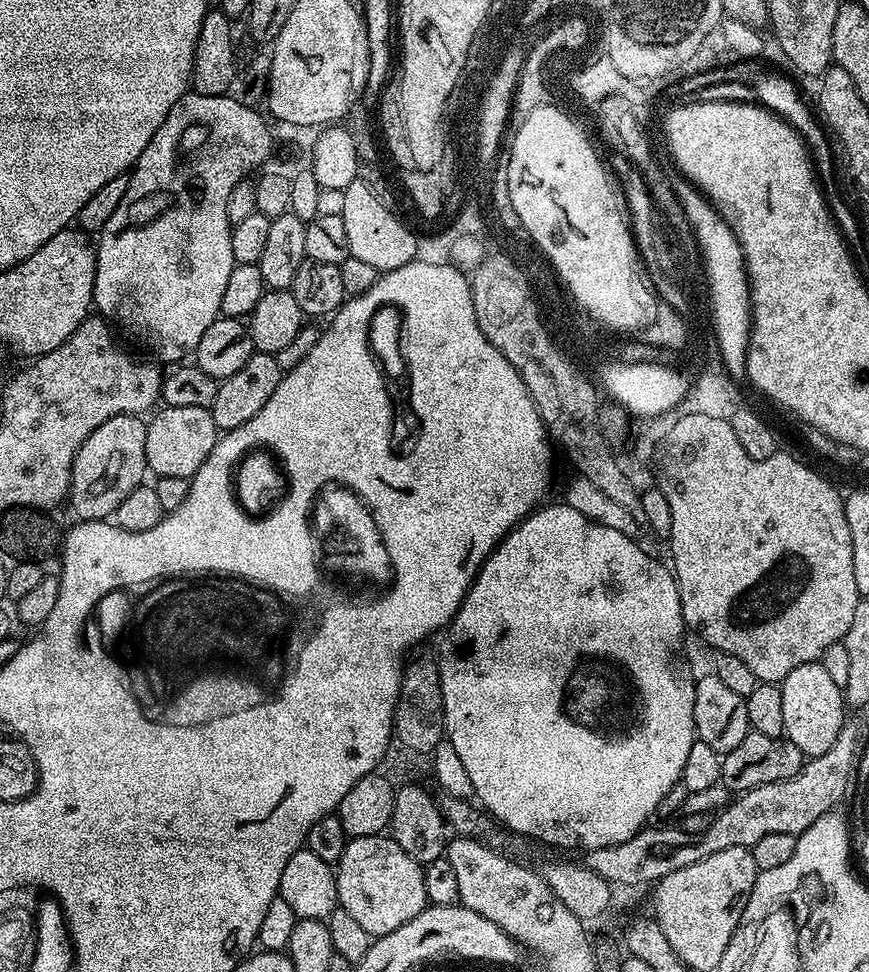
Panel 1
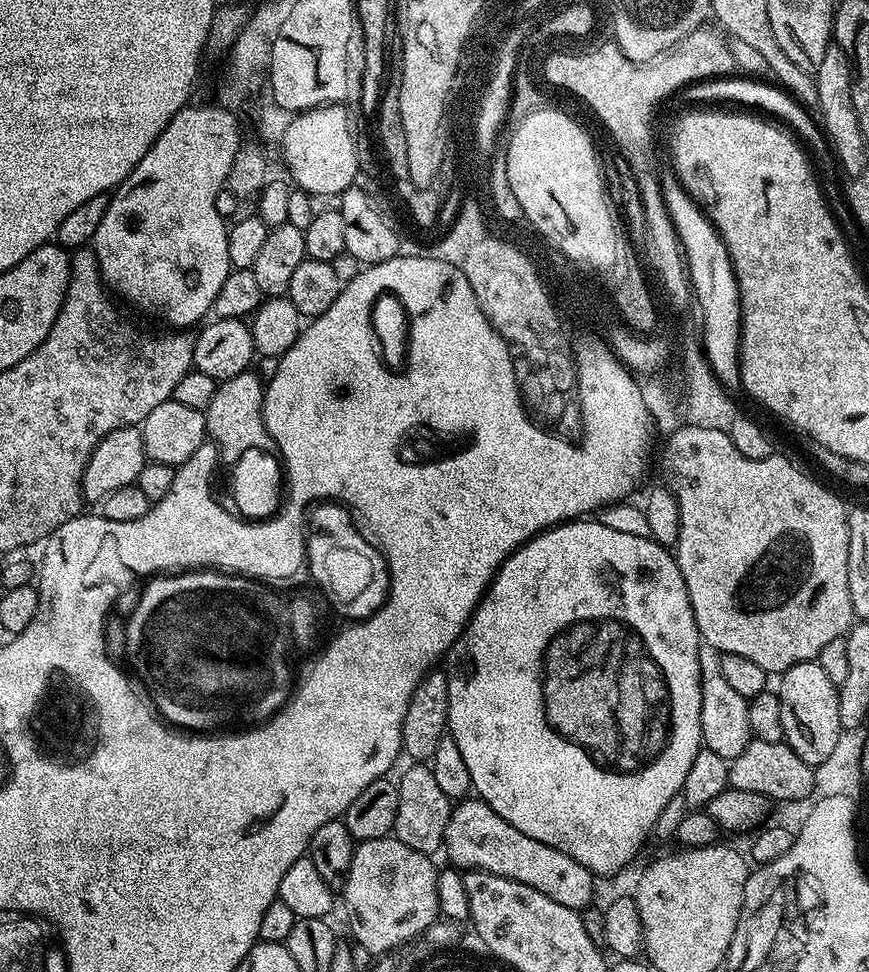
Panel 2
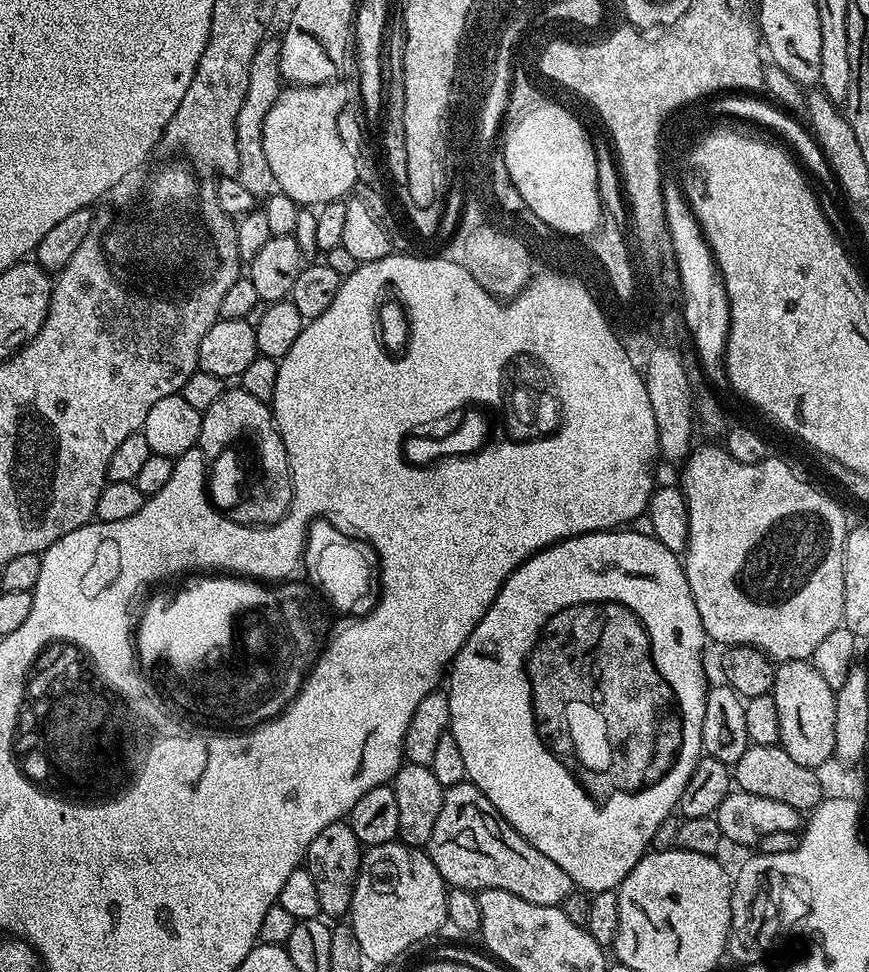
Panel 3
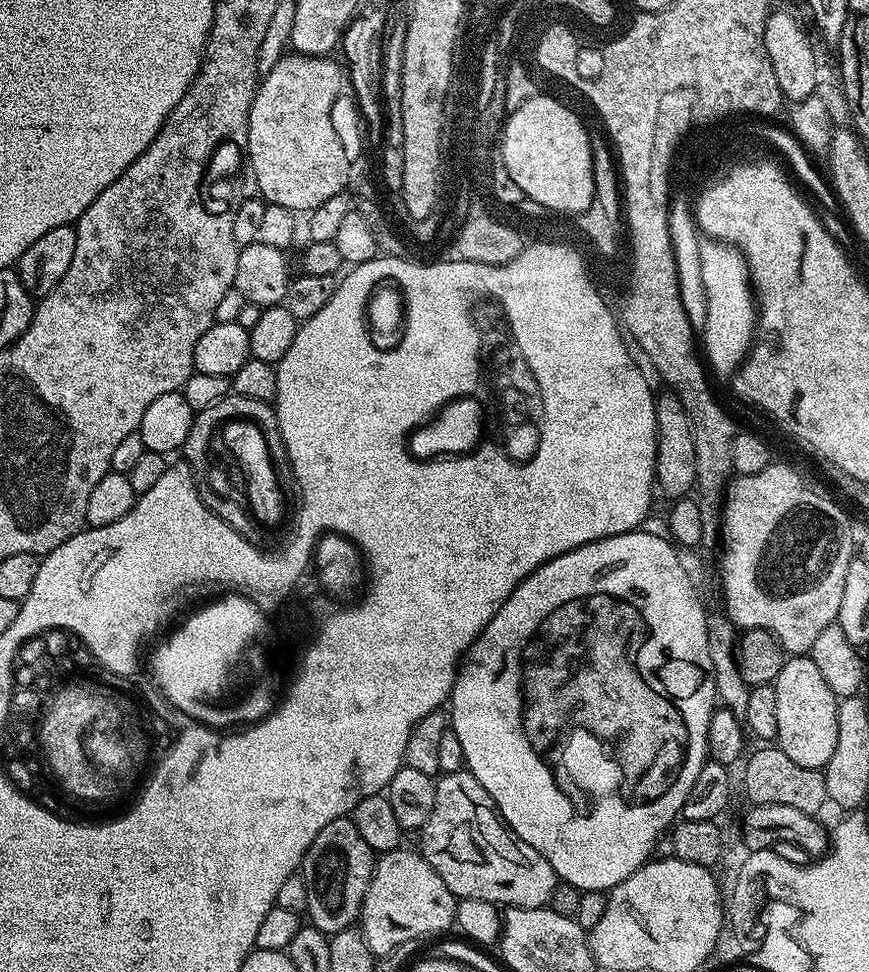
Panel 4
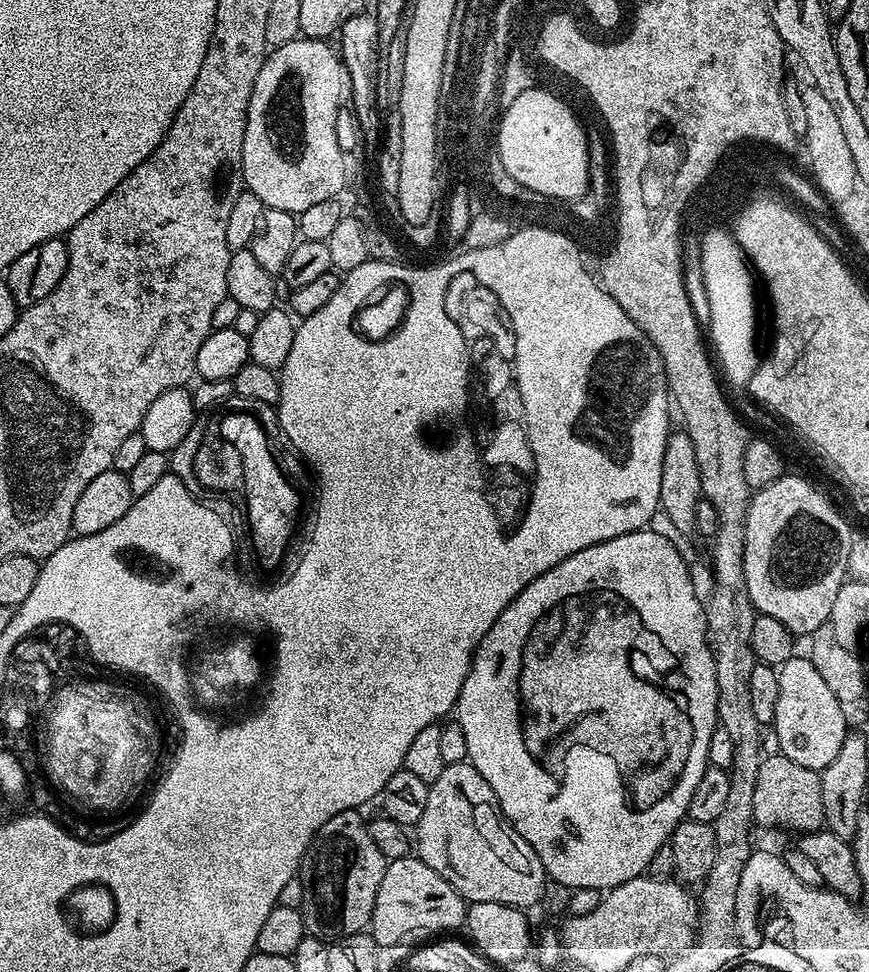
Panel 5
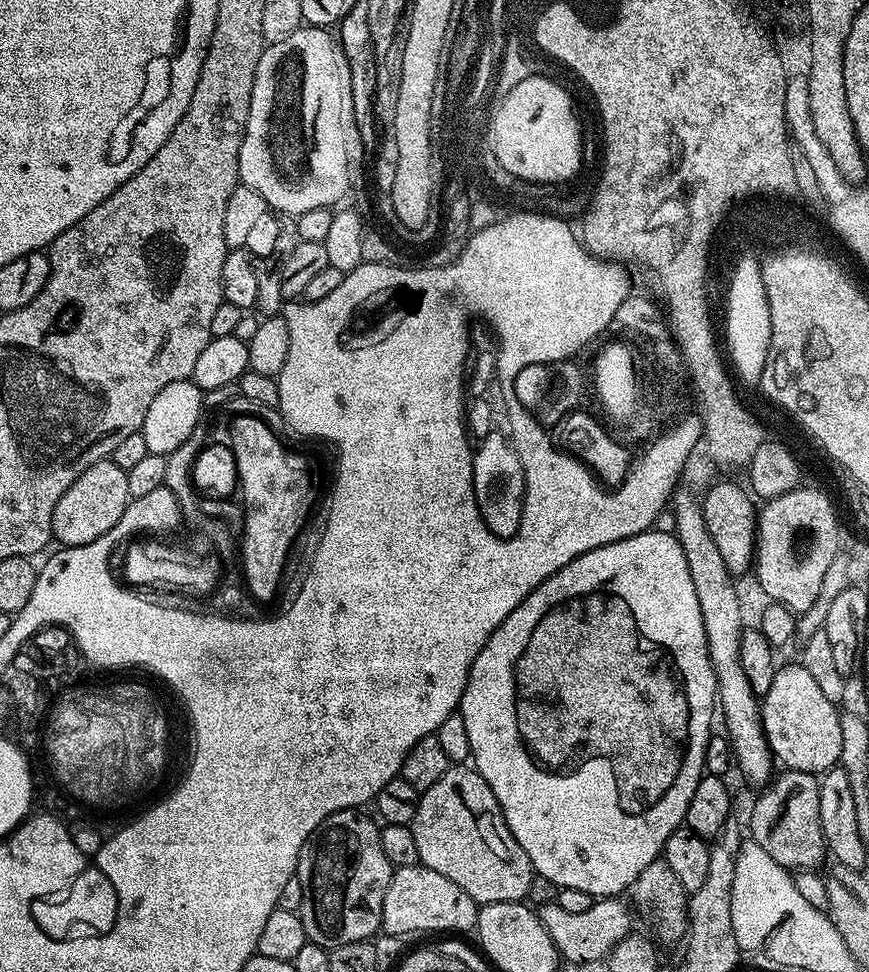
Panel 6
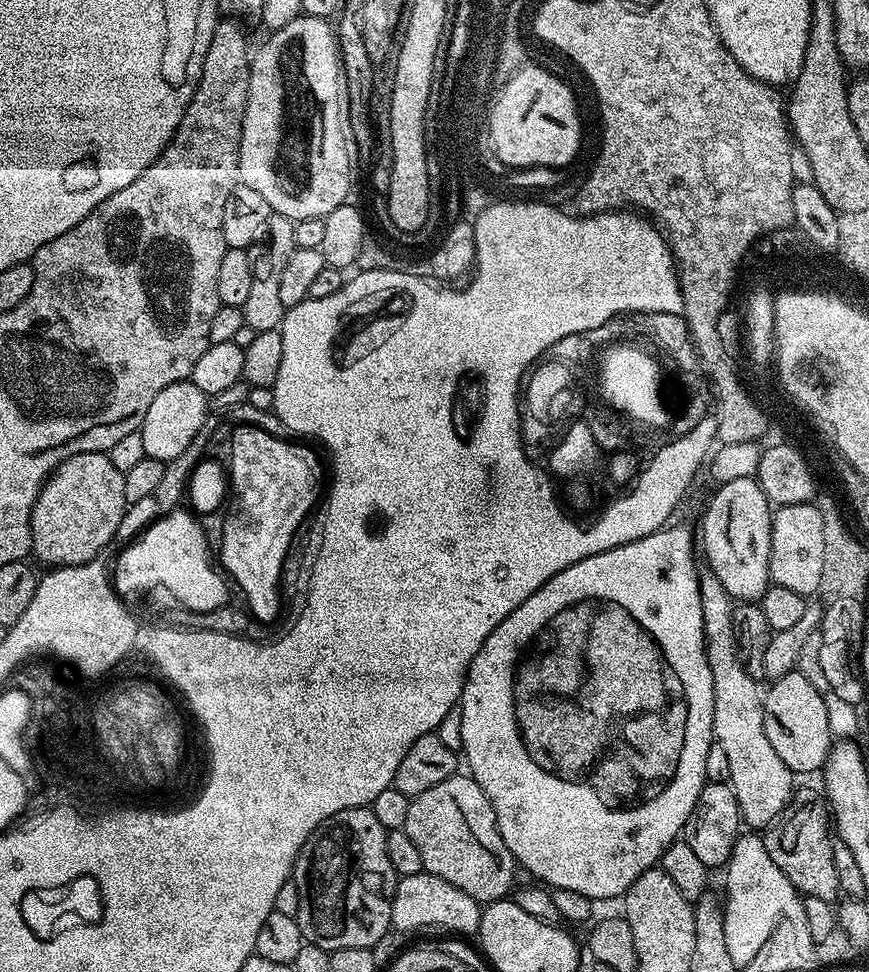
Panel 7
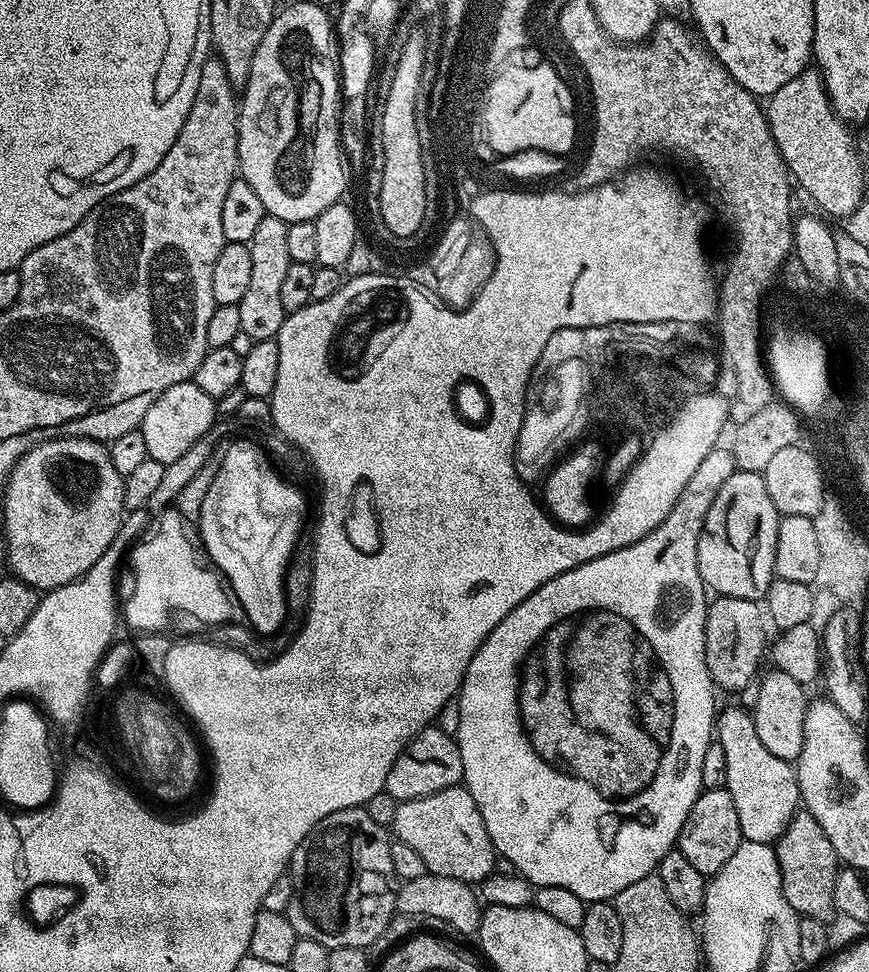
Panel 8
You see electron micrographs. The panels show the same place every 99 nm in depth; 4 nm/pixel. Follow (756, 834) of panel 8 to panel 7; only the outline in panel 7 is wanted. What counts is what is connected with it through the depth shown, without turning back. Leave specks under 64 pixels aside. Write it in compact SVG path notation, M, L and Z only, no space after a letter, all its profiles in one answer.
M700 572L702 594L702 622L704 623L704 649L714 678L714 722L712 734L715 743L726 750L732 775L730 783L740 807L740 818L749 829L763 830L788 805L794 791L794 773L778 758L770 738L766 738L762 688L756 685L757 677L749 672L736 643L732 609L734 598L718 582L714 573Z

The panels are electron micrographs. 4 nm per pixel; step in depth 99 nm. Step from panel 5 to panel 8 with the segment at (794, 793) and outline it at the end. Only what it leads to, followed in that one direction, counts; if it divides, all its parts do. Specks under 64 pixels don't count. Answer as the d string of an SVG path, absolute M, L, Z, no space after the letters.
M800 810L792 817L790 826L786 826L786 830L780 835L774 847L786 902L790 902L790 906L800 916L818 918L825 922L831 921L831 916L837 915L834 882L838 861L834 846L830 846L830 838L826 838L826 830L818 826L818 822L809 812Z

